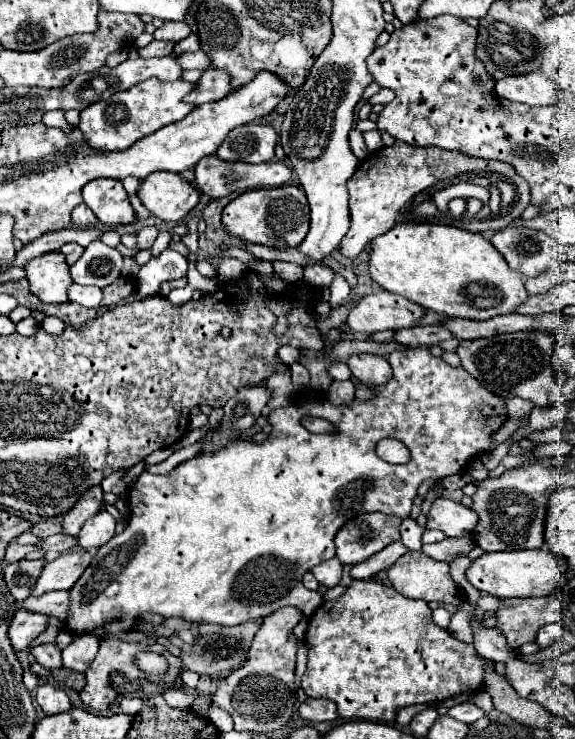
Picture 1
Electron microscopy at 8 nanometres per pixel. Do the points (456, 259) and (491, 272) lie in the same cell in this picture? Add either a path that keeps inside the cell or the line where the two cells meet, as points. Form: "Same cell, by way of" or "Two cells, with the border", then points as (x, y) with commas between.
Same cell, by way of (476, 266)

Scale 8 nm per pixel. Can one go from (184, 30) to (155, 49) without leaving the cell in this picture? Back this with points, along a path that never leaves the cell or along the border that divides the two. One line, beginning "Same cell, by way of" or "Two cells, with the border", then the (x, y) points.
Two cells, with the border (154, 39), (177, 42)

